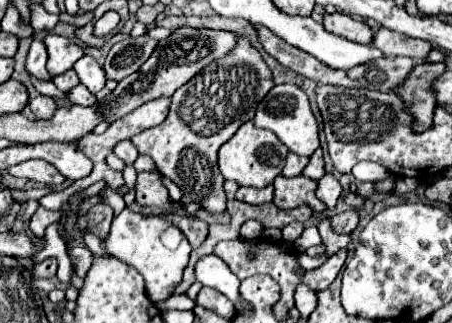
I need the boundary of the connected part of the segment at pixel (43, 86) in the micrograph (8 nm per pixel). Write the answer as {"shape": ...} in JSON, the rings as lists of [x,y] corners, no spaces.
{"shape":[[[29,75],[31,82],[33,83],[35,89],[42,95],[47,95],[52,98],[59,98],[65,101],[68,101],[68,97],[66,93],[63,93],[57,89],[53,81],[42,81],[38,80],[32,75]]]}

